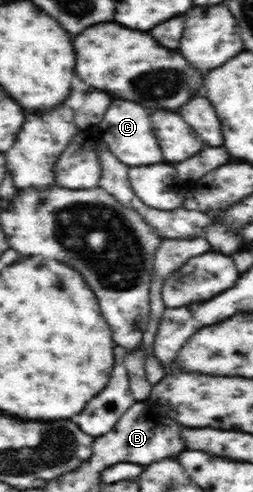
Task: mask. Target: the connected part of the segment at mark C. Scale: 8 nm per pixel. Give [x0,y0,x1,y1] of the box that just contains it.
[100,99,164,165]

